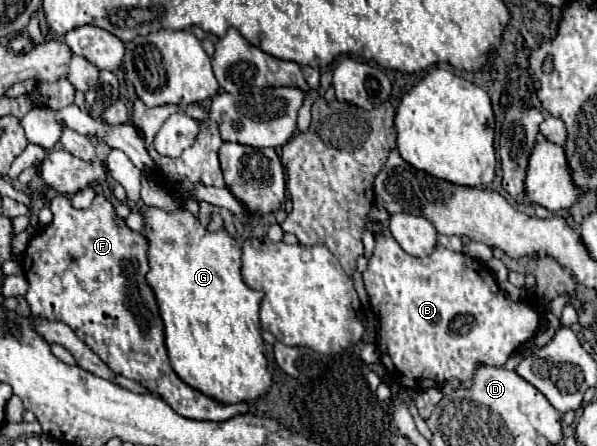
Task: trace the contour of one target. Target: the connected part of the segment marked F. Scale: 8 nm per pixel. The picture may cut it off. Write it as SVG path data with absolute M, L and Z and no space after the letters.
M58 194L50 210L54 222L32 238L22 260L30 282L26 300L32 314L68 324L116 374L154 390L184 418L224 422L236 414L248 414L248 402L222 404L190 388L172 370L156 298L144 278L148 272L146 238L126 228L102 194L88 210L76 210L68 196Z

